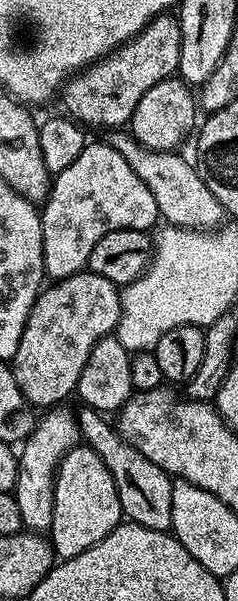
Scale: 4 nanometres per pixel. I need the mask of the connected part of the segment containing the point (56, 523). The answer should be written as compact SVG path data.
M86 446L69 450L69 454L59 463L59 471L55 473L55 494L53 496L53 526L49 539L55 555L59 560L68 560L101 542L124 519L121 510L121 498L117 498L117 486L113 482L113 474L101 462L101 458Z

